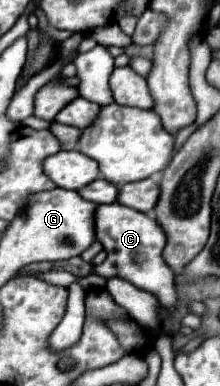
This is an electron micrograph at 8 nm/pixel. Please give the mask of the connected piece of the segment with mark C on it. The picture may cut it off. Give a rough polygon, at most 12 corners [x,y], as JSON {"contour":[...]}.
{"contour":[[116,202],[96,208],[96,240],[118,276],[170,312],[174,272],[154,218]]}

